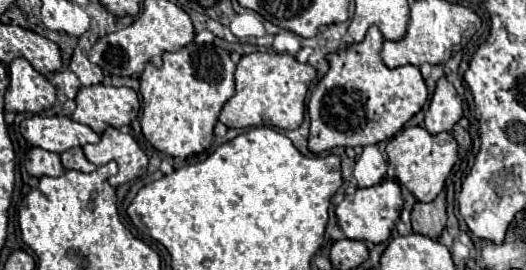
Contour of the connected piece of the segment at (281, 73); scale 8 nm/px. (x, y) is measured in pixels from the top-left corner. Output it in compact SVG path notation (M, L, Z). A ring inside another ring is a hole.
M253 52L245 54L235 70L237 94L223 106L219 120L229 128L273 126L281 130L295 130L303 122L305 96L317 70L311 64L301 64L289 54Z

